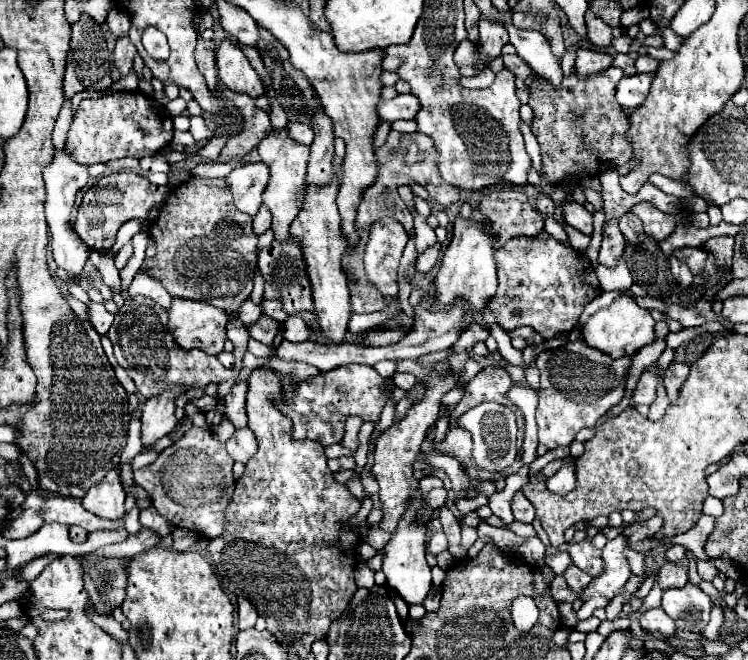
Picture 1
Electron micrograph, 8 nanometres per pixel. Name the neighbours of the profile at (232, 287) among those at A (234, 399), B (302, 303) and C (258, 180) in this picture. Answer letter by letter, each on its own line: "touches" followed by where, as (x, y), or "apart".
A: apart
B: touches (256, 260)
C: touches (233, 202)

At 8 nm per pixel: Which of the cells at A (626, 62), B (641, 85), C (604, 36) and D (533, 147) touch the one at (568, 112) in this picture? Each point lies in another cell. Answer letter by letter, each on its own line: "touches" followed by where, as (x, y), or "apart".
A: touches (619, 69)
B: touches (616, 96)
C: apart
D: touches (540, 148)

